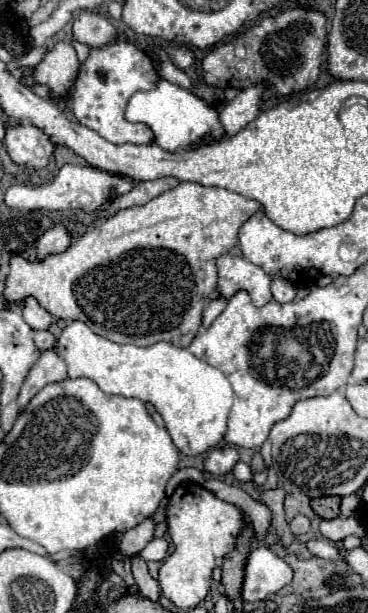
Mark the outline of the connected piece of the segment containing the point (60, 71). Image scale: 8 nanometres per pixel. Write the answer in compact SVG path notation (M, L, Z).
M58 41L52 49L48 49L44 59L32 69L32 73L20 77L20 81L24 81L24 85L28 85L30 89L36 85L46 85L50 89L52 103L70 105L68 101L72 101L76 91L74 79L78 75L78 67L80 61L74 47L66 41Z

